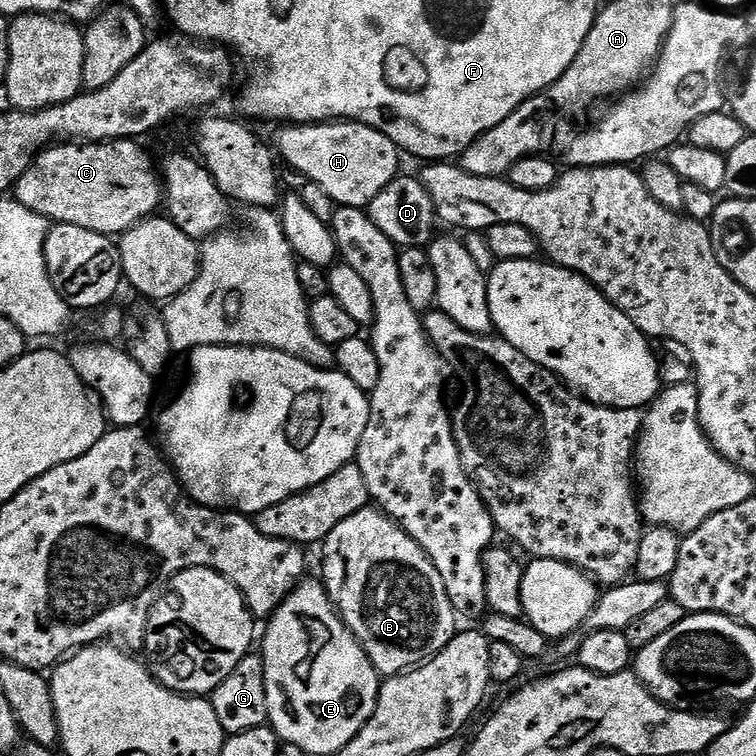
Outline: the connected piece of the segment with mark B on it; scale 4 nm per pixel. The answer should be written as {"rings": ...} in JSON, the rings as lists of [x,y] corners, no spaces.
{"rings":[[[369,506],[350,514],[322,542],[324,565],[319,575],[333,608],[340,614],[341,620],[356,636],[370,662],[381,677],[398,676],[415,668],[421,662],[437,656],[446,647],[458,631],[458,617],[442,586],[442,574],[430,562],[430,558],[420,549],[418,542],[410,538],[379,508]]]}

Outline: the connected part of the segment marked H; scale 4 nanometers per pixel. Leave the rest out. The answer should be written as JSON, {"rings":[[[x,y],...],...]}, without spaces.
{"rings":[[[321,122],[318,124],[289,124],[279,129],[281,132],[276,136],[275,151],[278,153],[279,159],[288,163],[287,167],[293,172],[300,172],[306,178],[310,178],[310,182],[318,182],[318,186],[322,186],[322,190],[326,190],[326,194],[332,199],[333,204],[343,206],[345,208],[362,208],[367,209],[370,202],[374,202],[374,198],[378,198],[378,194],[382,194],[382,190],[386,190],[386,186],[390,186],[390,182],[401,175],[400,159],[402,153],[390,138],[386,138],[386,134],[382,134],[378,130],[374,130],[365,124],[355,122]]]}

